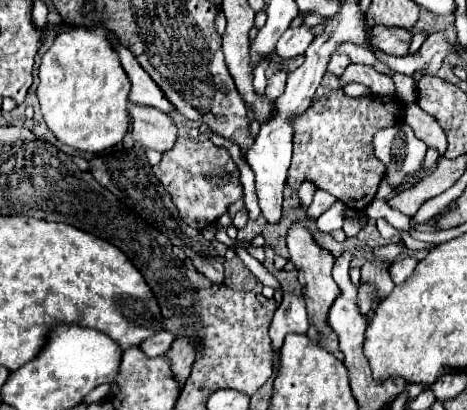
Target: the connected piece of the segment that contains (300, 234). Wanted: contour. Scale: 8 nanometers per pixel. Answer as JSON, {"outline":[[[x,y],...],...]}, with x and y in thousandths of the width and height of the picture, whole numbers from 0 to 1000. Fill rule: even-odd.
{"outline":[[[640,539],[623,544],[615,573],[610,573],[610,588],[615,588],[615,607],[619,607],[619,622],[623,622],[623,637],[627,646],[636,651],[640,661],[640,690],[649,700],[649,720],[653,720],[653,749],[662,759],[662,827],[675,827],[692,851],[700,851],[704,861],[713,861],[722,876],[730,876],[730,856],[726,856],[726,837],[722,837],[722,817],[700,798],[700,759],[709,749],[709,739],[726,724],[726,700],[722,690],[713,685],[709,676],[709,656],[713,656],[713,641],[717,641],[717,627],[709,612],[692,607],[666,573],[662,559],[653,559]]]}

